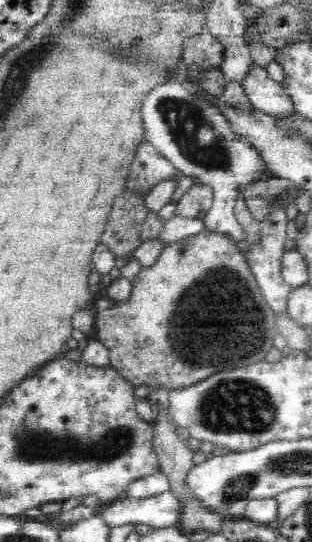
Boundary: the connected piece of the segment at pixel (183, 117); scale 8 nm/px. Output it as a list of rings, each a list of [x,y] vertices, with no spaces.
[[[183,58],[175,68],[175,74],[164,84],[154,86],[142,102],[144,138],[152,144],[182,175],[198,178],[213,191],[213,203],[204,216],[207,232],[222,233],[242,241],[245,231],[234,215],[236,194],[249,183],[256,182],[262,171],[268,172],[258,152],[240,141],[230,130],[230,123],[220,115],[220,110],[202,97],[190,95],[182,86],[187,70]]]

